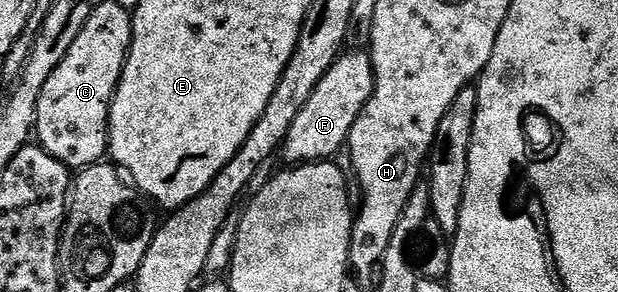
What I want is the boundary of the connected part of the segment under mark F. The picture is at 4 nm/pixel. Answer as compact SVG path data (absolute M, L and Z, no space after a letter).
M350 49L339 55L332 69L320 77L320 85L316 85L296 121L292 121L292 129L288 129L288 137L280 148L281 157L290 165L333 160L337 151L349 144L352 125L356 125L356 117L360 117L373 92L374 66L369 54L362 49Z

